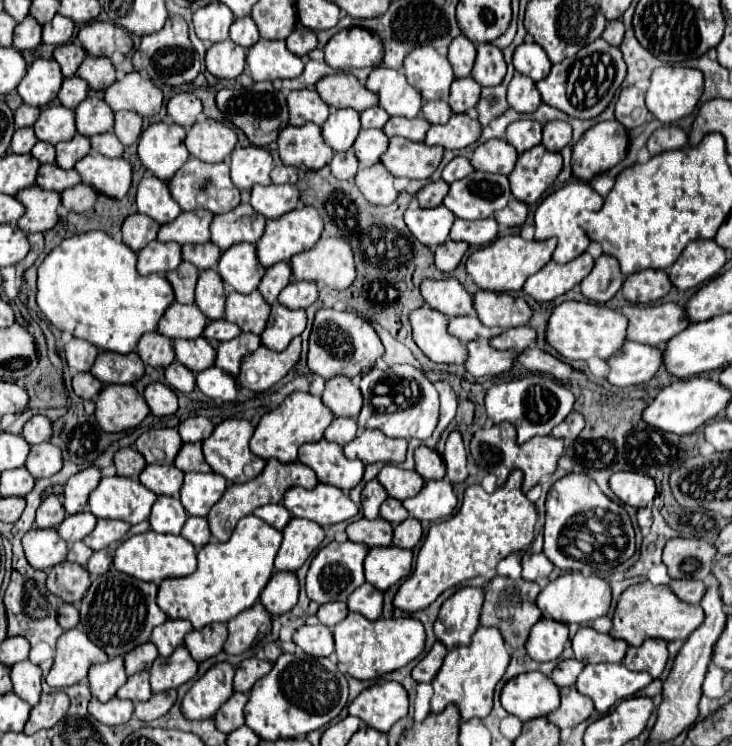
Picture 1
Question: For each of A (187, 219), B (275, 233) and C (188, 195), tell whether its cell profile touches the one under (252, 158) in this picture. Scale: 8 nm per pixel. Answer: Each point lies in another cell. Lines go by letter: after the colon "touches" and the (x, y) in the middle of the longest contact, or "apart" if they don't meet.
A: apart
B: apart
C: touches (231, 178)

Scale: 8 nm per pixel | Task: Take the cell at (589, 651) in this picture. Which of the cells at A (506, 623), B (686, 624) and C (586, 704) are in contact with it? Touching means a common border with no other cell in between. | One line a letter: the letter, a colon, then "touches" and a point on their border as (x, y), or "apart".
A: apart
B: touches (619, 638)
C: apart

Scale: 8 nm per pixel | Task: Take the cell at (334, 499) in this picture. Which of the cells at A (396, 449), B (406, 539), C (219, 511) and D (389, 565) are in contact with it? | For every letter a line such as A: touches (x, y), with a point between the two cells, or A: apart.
A: apart
B: apart
C: touches (298, 486)
D: apart

